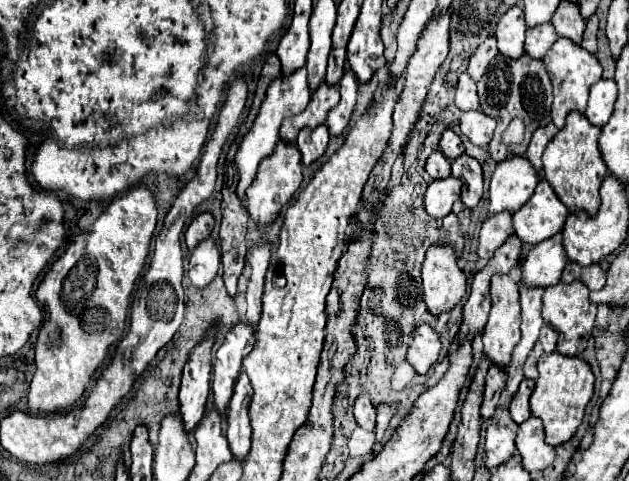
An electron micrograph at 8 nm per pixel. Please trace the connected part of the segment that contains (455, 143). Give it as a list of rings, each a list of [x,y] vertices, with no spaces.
[[[446,129],[446,131],[442,133],[440,147],[442,147],[442,153],[444,153],[448,159],[456,159],[458,155],[462,155],[462,153],[464,153],[462,139],[460,139],[452,129]]]

